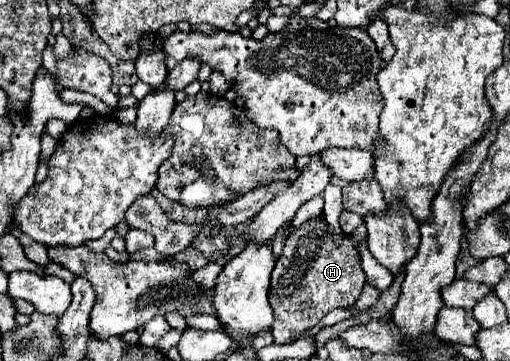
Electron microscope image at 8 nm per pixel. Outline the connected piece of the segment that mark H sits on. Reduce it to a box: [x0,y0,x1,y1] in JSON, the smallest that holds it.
[268,217,366,343]

